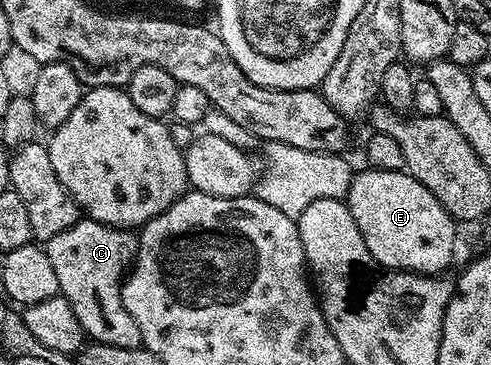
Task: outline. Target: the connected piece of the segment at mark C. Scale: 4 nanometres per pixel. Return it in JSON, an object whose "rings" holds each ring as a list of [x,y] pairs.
{"rings":[[[82,217],[67,232],[51,236],[44,250],[59,276],[59,294],[71,304],[71,312],[79,316],[86,335],[94,342],[119,348],[139,348],[141,333],[131,312],[123,308],[121,284],[137,256],[138,235],[132,229],[108,226],[93,218]]]}

